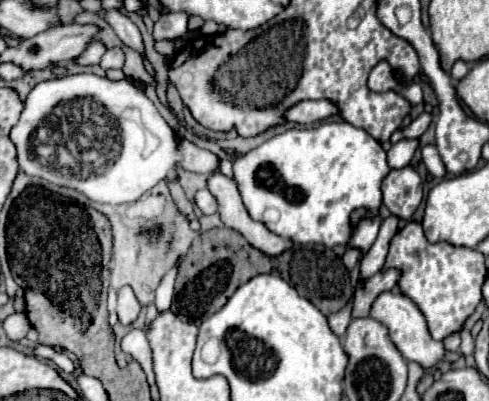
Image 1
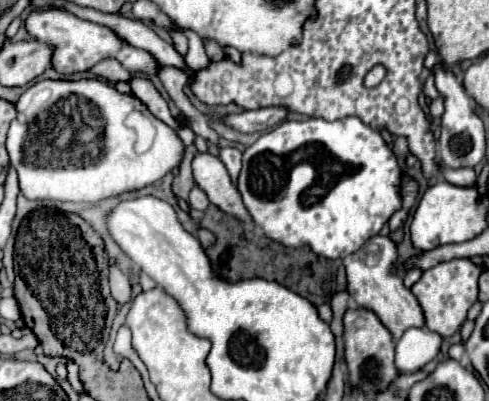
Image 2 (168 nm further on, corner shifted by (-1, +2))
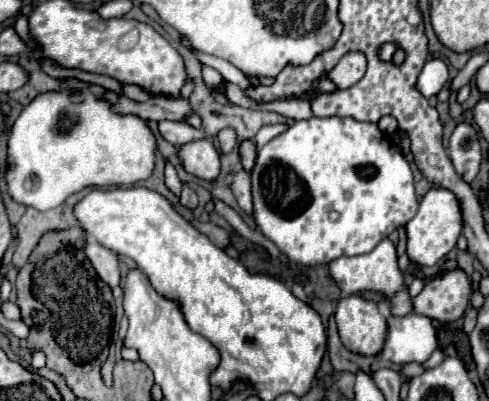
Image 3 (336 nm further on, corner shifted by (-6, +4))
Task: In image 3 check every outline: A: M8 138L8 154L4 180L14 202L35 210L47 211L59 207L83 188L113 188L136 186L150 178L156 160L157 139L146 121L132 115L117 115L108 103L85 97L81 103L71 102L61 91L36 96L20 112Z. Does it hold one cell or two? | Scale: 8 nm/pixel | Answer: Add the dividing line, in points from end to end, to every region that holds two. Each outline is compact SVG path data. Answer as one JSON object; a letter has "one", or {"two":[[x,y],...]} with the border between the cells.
{"A":"one"}

